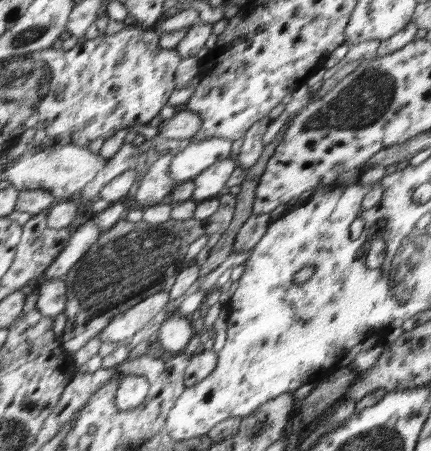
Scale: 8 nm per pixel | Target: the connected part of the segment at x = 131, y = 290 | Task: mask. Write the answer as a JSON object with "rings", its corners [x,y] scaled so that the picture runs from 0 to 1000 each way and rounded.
{"rings":[[[536,430],[513,439],[522,461],[506,466],[503,479],[485,486],[392,488],[381,497],[355,499],[334,488],[299,492],[290,481],[213,548],[213,554],[165,599],[158,623],[160,670],[155,701],[160,701],[160,732],[183,718],[206,718],[216,705],[262,687],[323,647],[336,647],[364,634],[378,621],[411,612],[429,596],[432,561],[448,539],[471,519],[513,519],[527,512],[538,492],[548,461],[548,435]]]}

